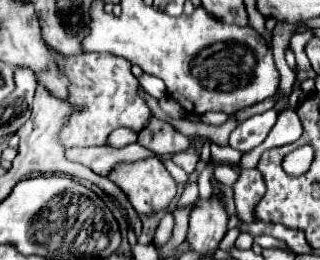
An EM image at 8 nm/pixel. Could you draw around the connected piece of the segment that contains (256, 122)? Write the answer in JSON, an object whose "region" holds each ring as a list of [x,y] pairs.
{"region":[[[269,109],[265,113],[253,115],[247,121],[243,121],[229,139],[229,145],[241,153],[249,153],[253,151],[257,145],[261,145],[265,141],[265,137],[269,135],[271,127],[277,121],[277,111]]]}

